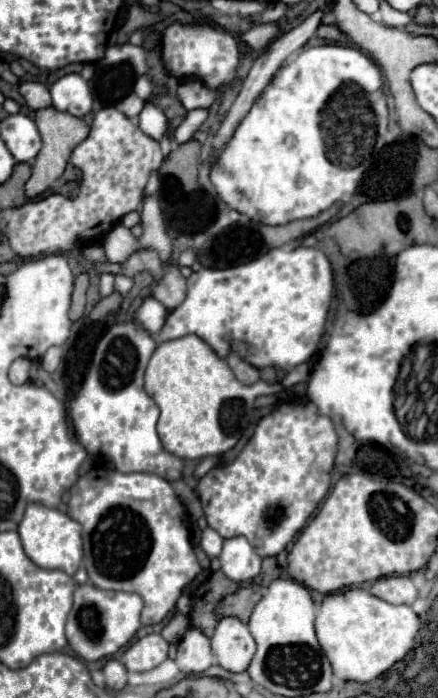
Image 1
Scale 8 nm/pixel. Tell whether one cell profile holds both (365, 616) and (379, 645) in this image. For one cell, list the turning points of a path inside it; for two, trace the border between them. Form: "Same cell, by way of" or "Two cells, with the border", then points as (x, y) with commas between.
Same cell, by way of (371, 634)

